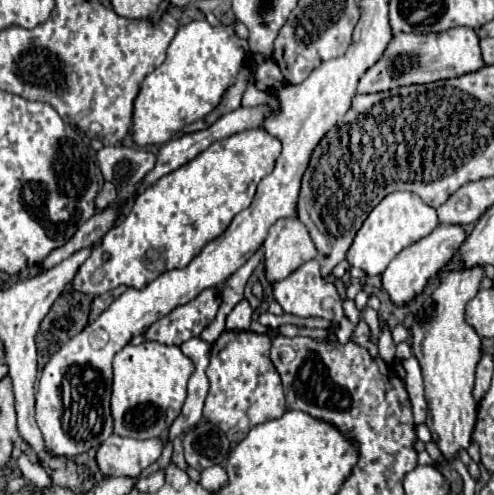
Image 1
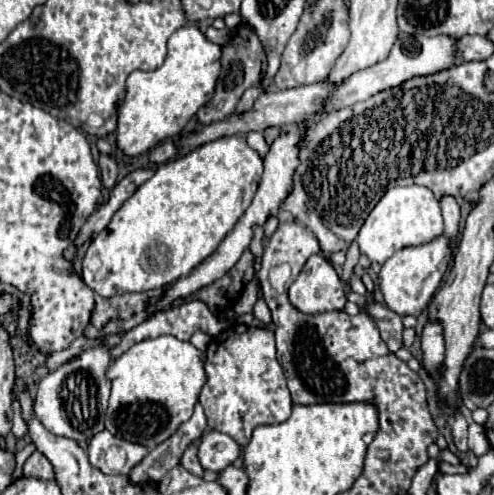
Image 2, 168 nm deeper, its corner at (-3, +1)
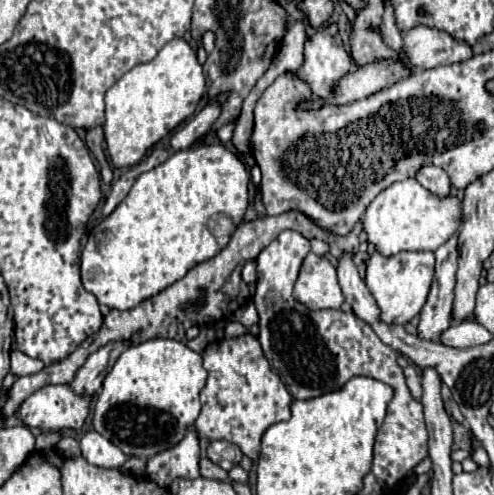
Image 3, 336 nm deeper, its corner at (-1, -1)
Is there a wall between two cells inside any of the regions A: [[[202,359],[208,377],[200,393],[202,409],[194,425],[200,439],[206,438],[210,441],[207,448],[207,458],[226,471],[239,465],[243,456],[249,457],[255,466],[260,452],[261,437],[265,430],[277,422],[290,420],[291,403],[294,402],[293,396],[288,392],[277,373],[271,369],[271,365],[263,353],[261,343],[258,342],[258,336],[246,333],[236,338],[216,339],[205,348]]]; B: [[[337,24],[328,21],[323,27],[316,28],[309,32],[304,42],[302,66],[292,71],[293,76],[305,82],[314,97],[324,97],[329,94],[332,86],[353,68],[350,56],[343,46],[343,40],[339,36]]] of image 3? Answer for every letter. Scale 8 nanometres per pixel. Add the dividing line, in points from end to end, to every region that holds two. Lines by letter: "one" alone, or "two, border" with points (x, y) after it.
A: two, border (210, 441), (226, 439), (234, 443), (244, 455)
B: one

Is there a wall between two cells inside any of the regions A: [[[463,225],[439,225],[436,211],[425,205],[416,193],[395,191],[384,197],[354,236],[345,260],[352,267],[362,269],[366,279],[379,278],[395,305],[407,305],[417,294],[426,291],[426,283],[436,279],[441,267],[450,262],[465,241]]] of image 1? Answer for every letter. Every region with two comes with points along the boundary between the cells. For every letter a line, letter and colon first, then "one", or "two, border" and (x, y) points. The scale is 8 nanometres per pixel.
A: two, border (439, 225), (414, 244), (404, 248), (387, 265), (379, 278)

